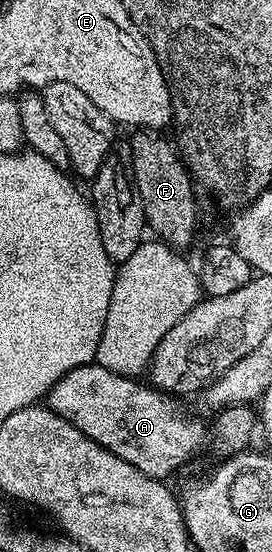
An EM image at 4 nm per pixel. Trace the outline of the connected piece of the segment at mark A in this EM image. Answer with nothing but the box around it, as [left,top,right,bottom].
[47,363,207,479]

